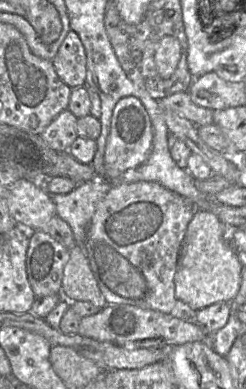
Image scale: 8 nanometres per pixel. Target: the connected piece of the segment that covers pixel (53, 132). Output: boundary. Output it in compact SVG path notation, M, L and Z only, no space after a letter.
M69 110L60 112L40 134L43 141L55 151L68 152L78 137L76 132L77 117Z

